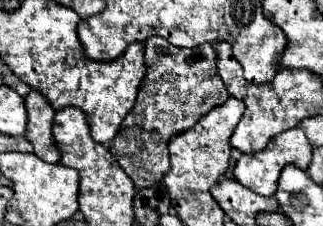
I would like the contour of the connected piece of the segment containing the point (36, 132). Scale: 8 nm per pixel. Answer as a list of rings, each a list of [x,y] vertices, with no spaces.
[[[31,90],[25,96],[25,108],[27,108],[27,128],[25,128],[25,138],[33,144],[33,152],[49,164],[59,162],[59,150],[53,144],[53,116],[55,110],[51,104],[43,98],[41,92]]]

